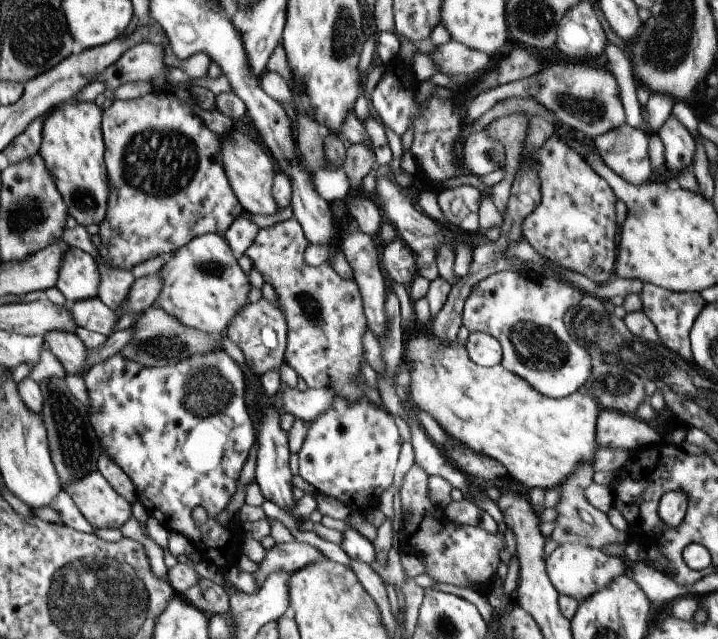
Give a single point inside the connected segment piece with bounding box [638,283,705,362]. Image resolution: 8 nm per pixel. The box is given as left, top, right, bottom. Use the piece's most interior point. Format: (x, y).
(672, 314)

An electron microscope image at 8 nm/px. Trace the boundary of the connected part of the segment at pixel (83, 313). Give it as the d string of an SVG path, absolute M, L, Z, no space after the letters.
M97 298L77 300L71 306L67 306L67 310L79 327L97 331L105 337L111 334L118 320L115 312Z

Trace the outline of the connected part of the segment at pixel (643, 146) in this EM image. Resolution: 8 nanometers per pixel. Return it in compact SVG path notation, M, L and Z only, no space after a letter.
M623 126L593 139L600 160L622 180L633 186L649 182L648 134L643 129Z

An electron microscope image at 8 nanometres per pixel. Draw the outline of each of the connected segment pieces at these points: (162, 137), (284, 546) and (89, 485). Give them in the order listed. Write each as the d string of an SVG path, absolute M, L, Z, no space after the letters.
M155 88L149 94L133 98L133 100L115 100L112 99L111 106L102 110L100 119L100 130L103 138L103 145L105 148L105 169L107 170L107 182L109 182L109 196L107 196L107 210L105 218L98 225L100 245L96 248L99 256L111 264L113 268L130 271L133 266L142 264L155 256L166 254L167 252L177 251L181 246L185 246L193 238L201 236L206 233L223 235L225 230L231 225L231 222L240 214L242 207L238 204L236 196L227 183L225 172L223 171L223 164L221 164L221 154L219 154L219 137L205 127L202 120L193 112L193 108L187 102L178 99L172 92L164 91L162 88Z
M293 540L289 543L275 543L273 548L265 550L263 560L257 564L257 570L253 572L253 578L257 586L261 587L263 580L277 570L283 570L287 574L323 560L325 556L311 544L299 543Z
M98 472L67 484L66 494L93 529L118 529L129 520L131 508Z

